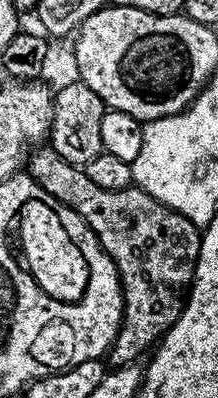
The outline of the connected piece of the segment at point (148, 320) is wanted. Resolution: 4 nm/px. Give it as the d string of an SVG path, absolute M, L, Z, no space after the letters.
M49 146L36 147L25 168L44 190L69 206L91 227L117 266L123 284L123 321L109 349L109 364L111 368L120 368L136 363L138 356L164 336L183 313L191 281L195 279L200 225L157 202L144 188L101 190L80 165L65 162Z

